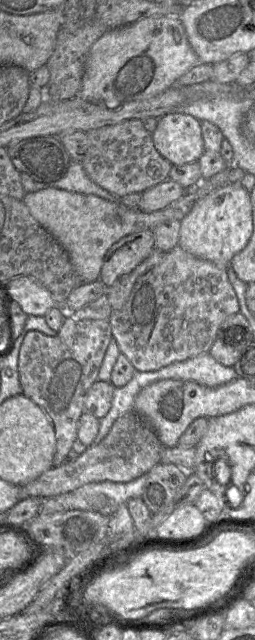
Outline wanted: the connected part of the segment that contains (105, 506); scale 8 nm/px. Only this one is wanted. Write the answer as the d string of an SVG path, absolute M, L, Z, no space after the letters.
M147 473L127 483L93 482L56 498L64 511L86 510L111 516L129 499L141 498L146 479Z

